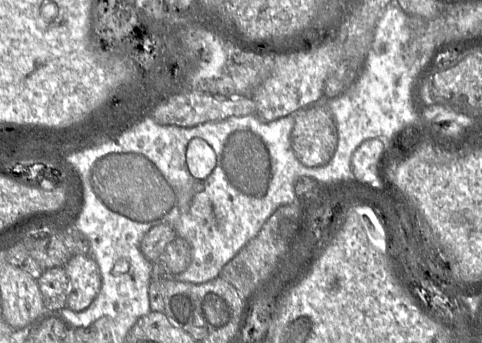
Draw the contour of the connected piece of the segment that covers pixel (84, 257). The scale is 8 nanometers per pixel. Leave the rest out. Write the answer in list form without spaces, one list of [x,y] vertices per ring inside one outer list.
[[[90,254],[74,255],[64,266],[69,279],[66,307],[75,312],[85,310],[98,295],[101,273]]]

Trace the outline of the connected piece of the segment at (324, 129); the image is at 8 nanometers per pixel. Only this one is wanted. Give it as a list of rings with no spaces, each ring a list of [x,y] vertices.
[[[314,105],[290,114],[296,114],[291,145],[297,159],[307,167],[328,163],[338,141],[337,128],[328,108]]]

